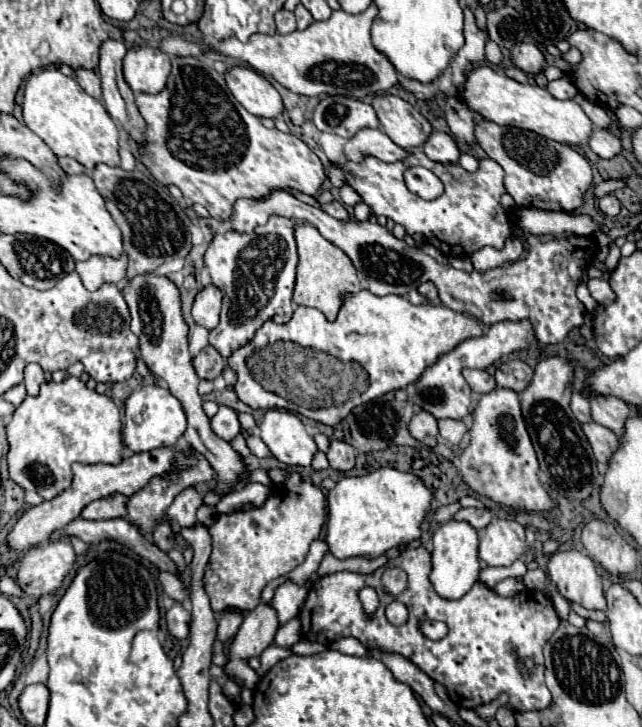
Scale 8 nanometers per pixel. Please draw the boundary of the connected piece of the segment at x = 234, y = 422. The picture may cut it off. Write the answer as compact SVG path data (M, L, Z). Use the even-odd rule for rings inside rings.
M220 407L218 413L210 419L210 425L212 425L212 431L228 443L242 431L242 427L238 423L238 413L230 407Z

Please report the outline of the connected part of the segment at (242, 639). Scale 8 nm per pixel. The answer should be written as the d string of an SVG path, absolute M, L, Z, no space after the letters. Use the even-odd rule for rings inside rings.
M258 605L252 611L244 613L244 621L230 643L228 661L224 671L228 677L240 679L251 690L256 687L260 677L248 665L250 657L260 657L260 653L272 645L274 633L278 627L276 611L270 605Z

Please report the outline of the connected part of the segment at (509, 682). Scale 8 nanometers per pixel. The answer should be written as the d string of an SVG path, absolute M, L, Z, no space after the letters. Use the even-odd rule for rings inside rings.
M408 547L392 561L392 565L402 567L408 573L408 589L398 597L392 597L378 587L378 571L368 575L340 571L316 579L298 613L302 623L302 639L330 645L332 641L354 637L368 649L400 653L420 671L428 673L432 681L444 683L450 699L460 707L476 709L482 703L494 701L500 693L508 693L508 705L514 711L534 711L550 705L552 695L544 683L542 647L558 629L558 615L548 595L540 591L522 591L514 597L500 597L490 587L476 581L464 597L444 599L430 583L432 563L430 553L424 547ZM364 585L374 587L380 599L380 605L372 615L364 611L358 599L358 591ZM392 601L402 601L406 605L408 621L404 625L392 625L386 619L384 609ZM424 621L446 623L448 635L440 641L424 637L420 631Z

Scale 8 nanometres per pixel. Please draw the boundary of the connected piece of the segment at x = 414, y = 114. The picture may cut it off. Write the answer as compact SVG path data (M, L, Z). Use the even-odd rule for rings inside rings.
M376 95L372 101L384 133L400 147L420 147L432 133L430 121L408 101L396 95Z

